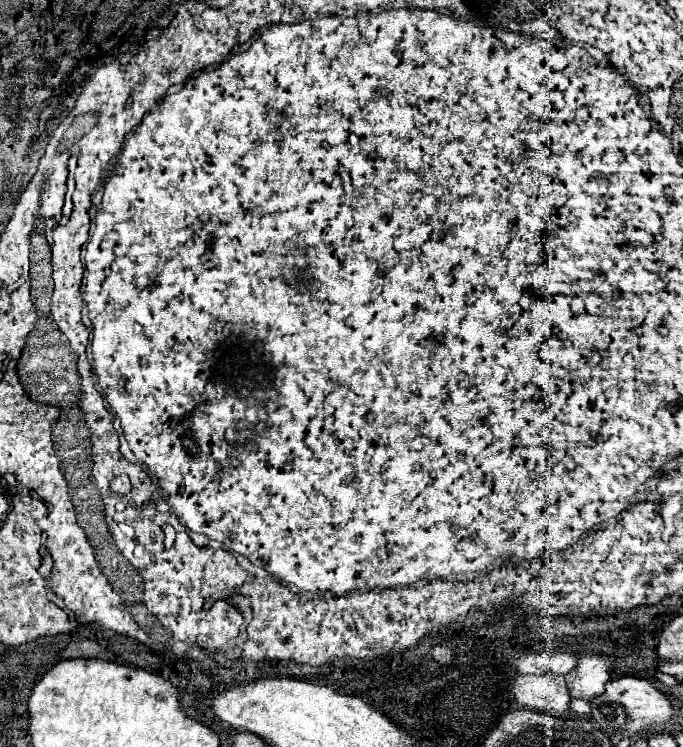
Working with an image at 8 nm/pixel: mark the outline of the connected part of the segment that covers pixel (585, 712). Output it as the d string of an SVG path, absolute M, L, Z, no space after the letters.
M573 698L573 700L571 700L571 710L573 710L573 714L579 716L579 718L589 718L589 716L591 716L591 706L589 706L589 702L585 702L585 700Z

